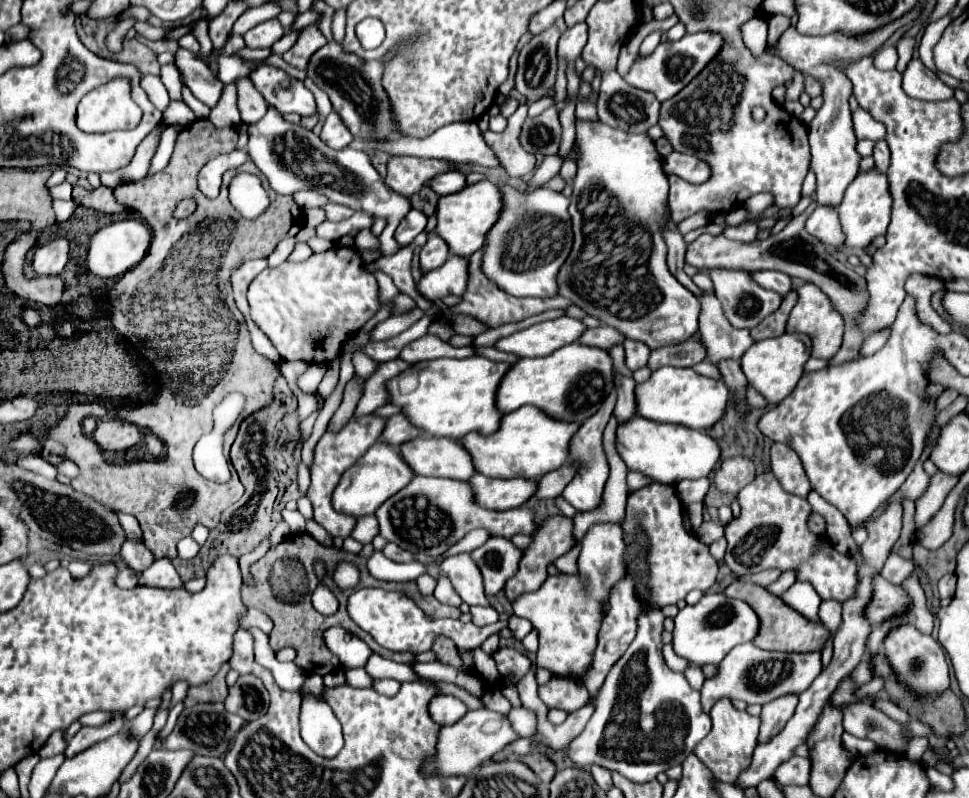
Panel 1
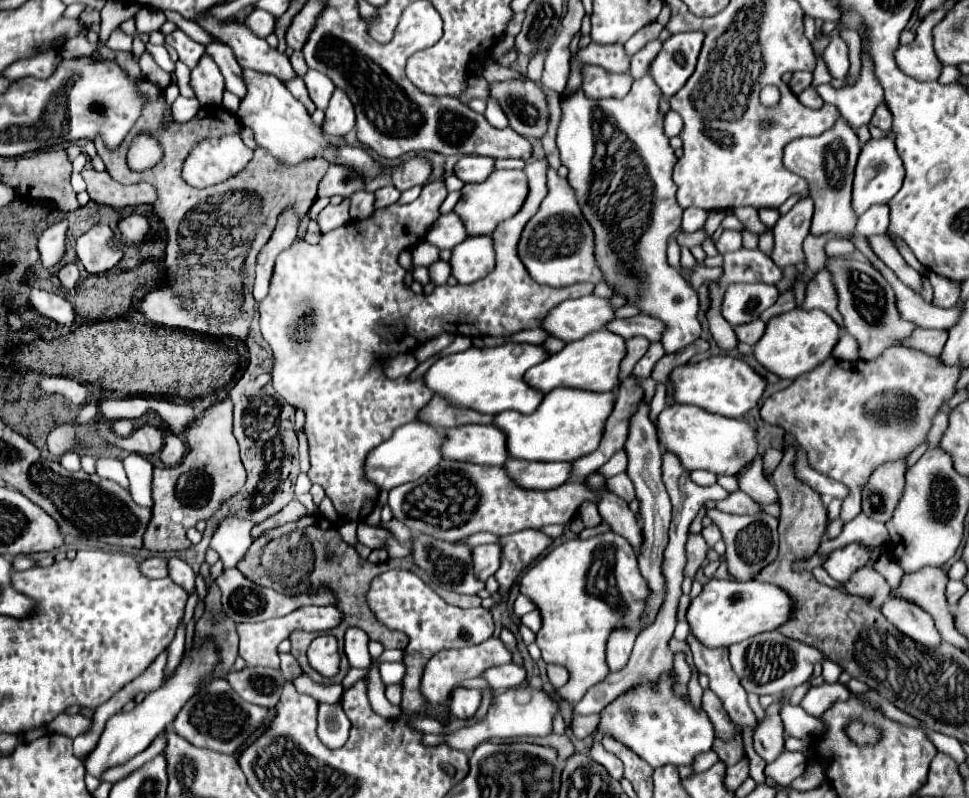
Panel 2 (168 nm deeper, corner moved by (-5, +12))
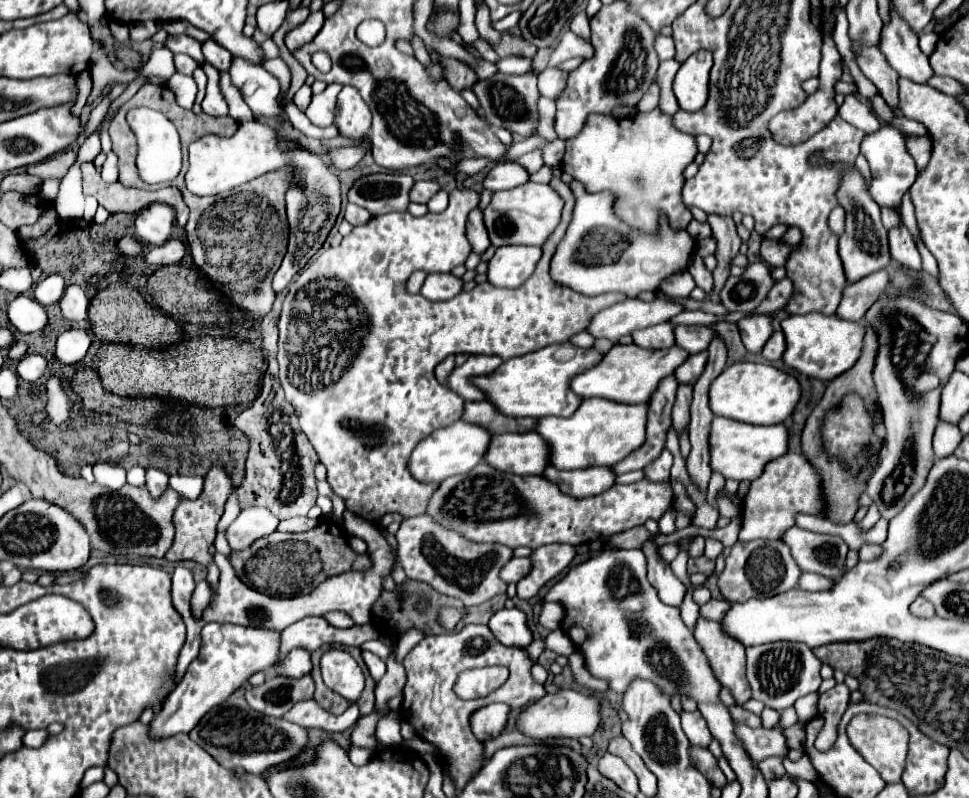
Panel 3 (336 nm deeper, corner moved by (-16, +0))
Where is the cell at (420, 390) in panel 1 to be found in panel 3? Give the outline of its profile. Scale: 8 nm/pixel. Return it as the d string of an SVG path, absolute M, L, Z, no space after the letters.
M570 342L552 344L524 356L510 358L486 378L472 378L476 386L488 392L488 400L506 416L542 418L542 416L572 416L584 398L576 396L570 388L570 380L584 370L590 370L600 362L604 354L592 348L578 348Z

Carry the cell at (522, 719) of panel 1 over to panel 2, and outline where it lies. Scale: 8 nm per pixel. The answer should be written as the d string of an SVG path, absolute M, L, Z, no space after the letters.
M603 532L589 540L569 540L551 550L545 558L541 558L533 568L529 568L519 586L521 594L527 596L537 610L541 612L543 626L537 632L537 644L541 648L541 658L545 664L559 664L565 666L571 674L569 682L557 690L557 696L571 706L581 702L585 692L601 682L609 670L605 664L605 644L613 628L629 626L631 630L639 630L639 616L643 612L643 600L647 598L649 590L639 574L637 558L633 554L633 546L625 542L619 534Z

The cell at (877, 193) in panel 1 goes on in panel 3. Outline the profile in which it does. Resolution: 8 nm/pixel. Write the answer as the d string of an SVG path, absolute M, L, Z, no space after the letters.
M884 124L880 130L866 134L862 140L862 156L868 160L870 170L872 170L872 184L870 184L870 196L878 206L890 206L896 208L902 200L902 196L908 192L912 182L916 180L916 164L914 158L910 156L904 136L898 130L892 130L892 126Z

